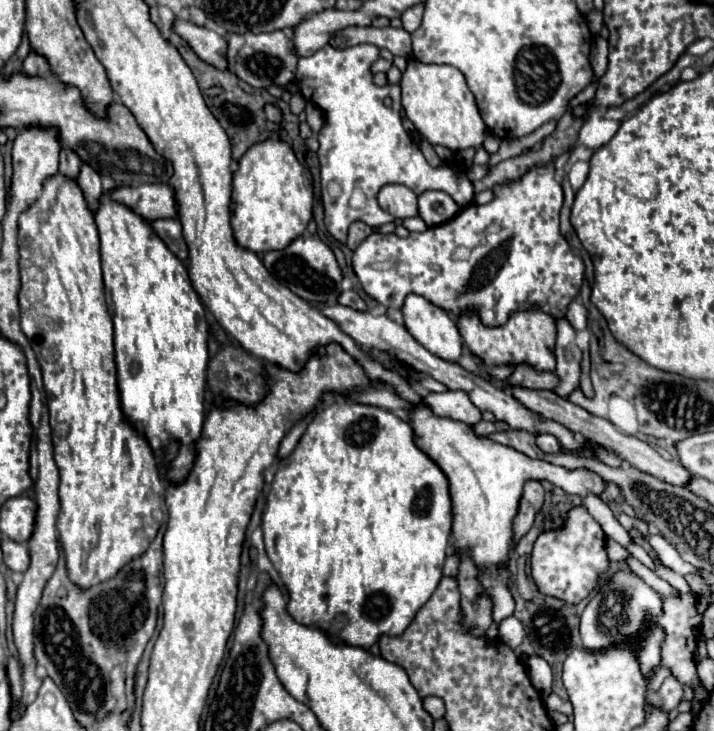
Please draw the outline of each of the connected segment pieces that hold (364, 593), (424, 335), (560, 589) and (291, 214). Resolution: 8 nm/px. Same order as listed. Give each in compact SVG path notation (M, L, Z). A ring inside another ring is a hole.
M336 400L328 404L322 412L314 416L314 420L308 424L306 432L300 438L300 444L294 448L294 452L280 460L278 472L274 476L274 482L270 486L266 510L262 514L262 530L264 530L264 542L266 542L266 554L270 562L274 564L276 572L280 574L282 584L288 590L288 614L304 624L304 626L316 626L324 632L330 632L332 636L338 636L342 642L370 648L378 642L380 636L400 636L406 626L412 622L416 612L428 602L436 586L442 578L442 566L446 560L446 548L450 544L450 528L452 528L452 508L450 508L450 494L448 494L448 480L440 472L440 468L414 444L412 428L402 418L394 416L388 410L366 406L358 402L348 400ZM336 614L346 614L348 624L342 630L334 630L332 620Z
M408 294L404 308L406 330L432 354L458 364L462 356L462 336L448 312L430 304L418 294Z
M584 506L570 510L560 530L540 534L532 550L532 576L538 590L542 594L562 598L570 604L578 604L580 600L584 600L590 590L596 588L596 578L606 572L606 568L608 558L602 528Z
M266 140L248 148L248 152L238 162L232 182L232 230L236 242L256 254L286 248L296 236L300 236L312 218L312 188L306 186L304 168L296 160L292 148L282 140Z

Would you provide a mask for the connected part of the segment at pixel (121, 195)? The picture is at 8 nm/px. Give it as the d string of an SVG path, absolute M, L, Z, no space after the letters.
M140 184L140 186L116 186L110 192L112 200L128 206L144 220L174 218L176 200L174 190L168 184Z

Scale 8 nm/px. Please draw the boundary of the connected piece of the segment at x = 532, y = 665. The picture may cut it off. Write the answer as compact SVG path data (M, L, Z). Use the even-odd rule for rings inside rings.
M530 656L530 660L526 662L526 670L532 680L532 686L546 698L552 692L552 670L548 662L540 656Z

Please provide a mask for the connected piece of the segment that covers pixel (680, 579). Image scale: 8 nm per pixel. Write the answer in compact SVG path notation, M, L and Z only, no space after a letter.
M654 562L656 566L655 573L661 577L662 579L666 580L671 586L676 588L682 593L690 593L692 592L692 589L690 588L689 584L685 580L685 578L673 570L670 570L668 568L665 568L663 565Z

